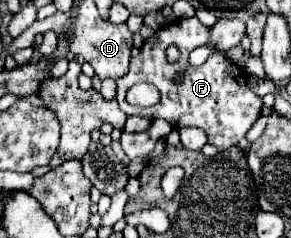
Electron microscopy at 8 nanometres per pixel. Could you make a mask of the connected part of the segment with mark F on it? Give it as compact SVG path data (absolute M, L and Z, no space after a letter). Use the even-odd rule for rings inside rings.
M178 18L170 22L168 26L156 30L150 38L146 38L144 46L140 48L140 54L130 60L130 70L126 76L118 80L118 104L126 112L126 115L144 116L150 120L162 118L170 122L174 128L184 126L198 126L206 132L208 144L214 144L220 152L228 150L230 146L236 146L250 126L256 122L256 118L262 112L262 98L250 90L244 78L244 70L236 64L232 64L226 56L212 54L202 66L192 66L188 62L188 54L206 44L210 40L210 26L204 26L198 18ZM170 44L176 44L180 48L180 58L176 62L166 60L166 48ZM134 82L150 82L160 90L160 102L148 108L130 106L124 98L128 88Z

